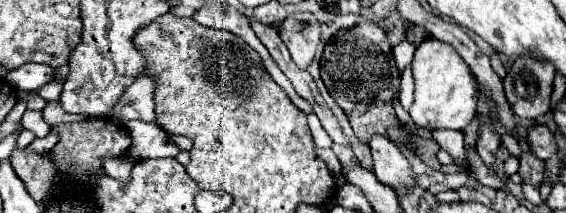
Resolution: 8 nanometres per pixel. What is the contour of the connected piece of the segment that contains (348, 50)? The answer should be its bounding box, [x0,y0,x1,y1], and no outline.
[321,24,441,170]

